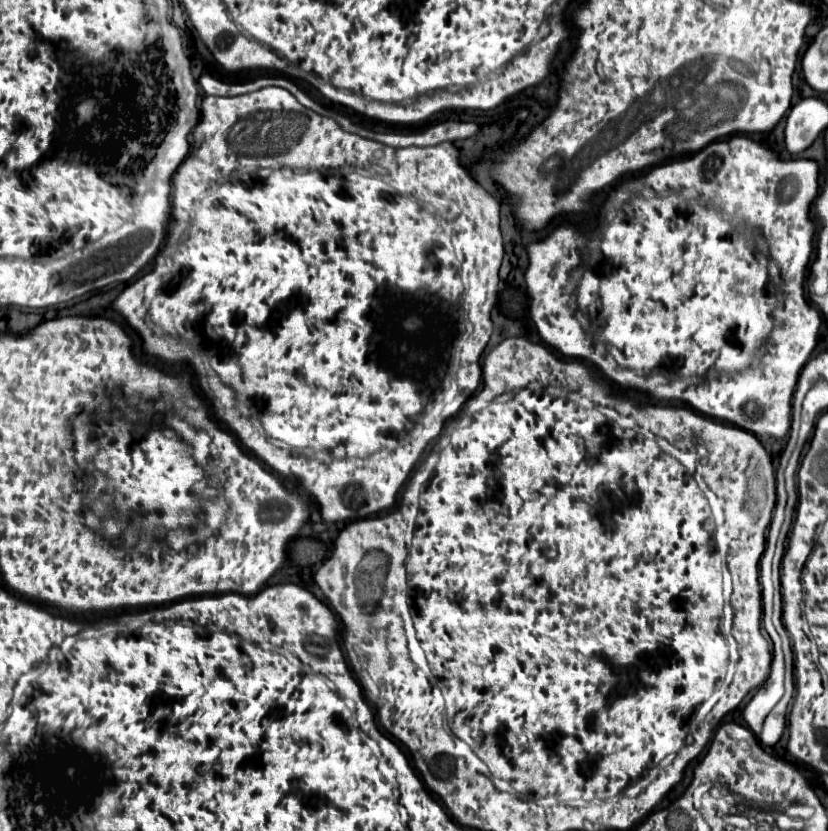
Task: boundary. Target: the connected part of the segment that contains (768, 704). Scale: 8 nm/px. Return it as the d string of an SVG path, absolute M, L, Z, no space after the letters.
M763 587L763 625L773 641L773 663L771 663L771 675L769 679L759 687L759 691L753 695L749 705L743 709L743 719L749 725L749 729L759 735L763 729L763 721L769 715L769 711L777 705L777 701L783 695L783 681L785 681L785 663L783 663L783 651L781 651L781 639L771 623L771 605L773 605L773 593L771 587Z

